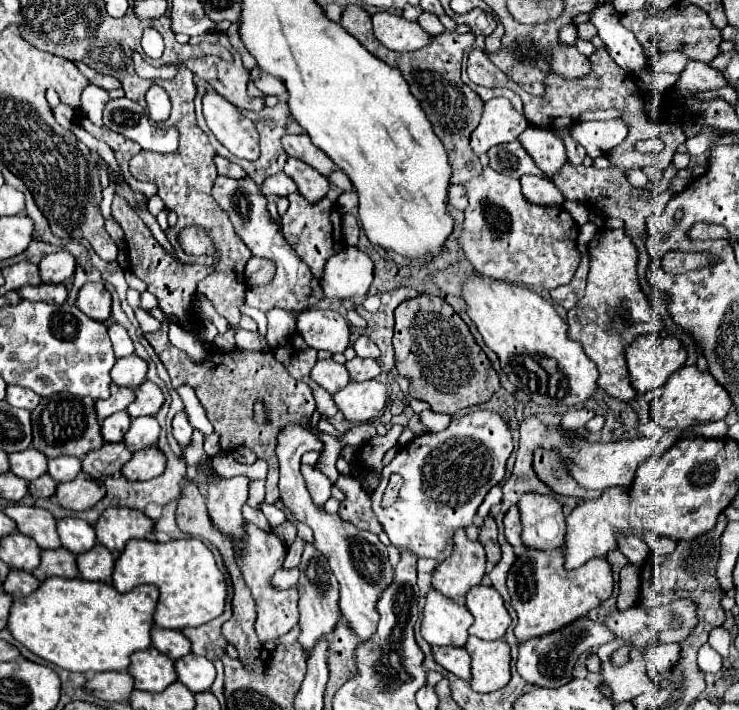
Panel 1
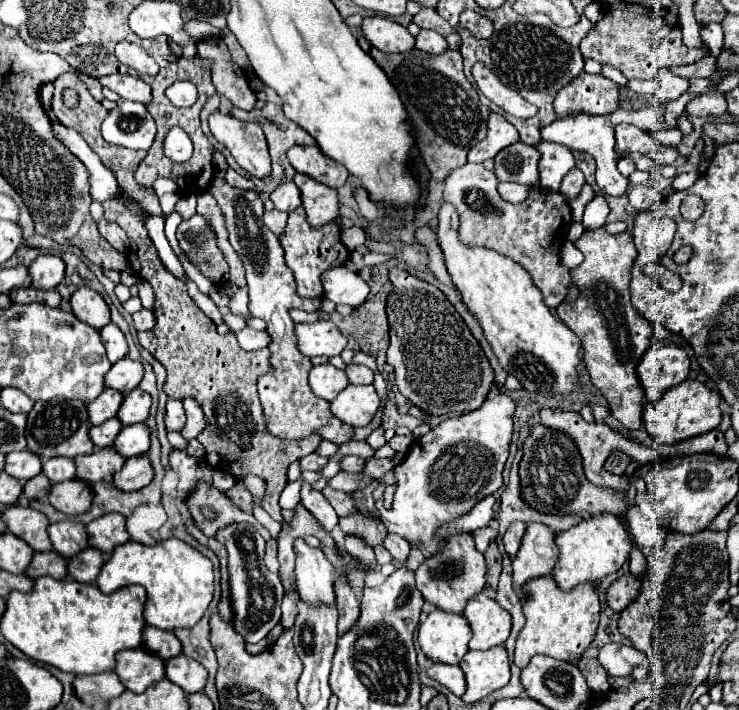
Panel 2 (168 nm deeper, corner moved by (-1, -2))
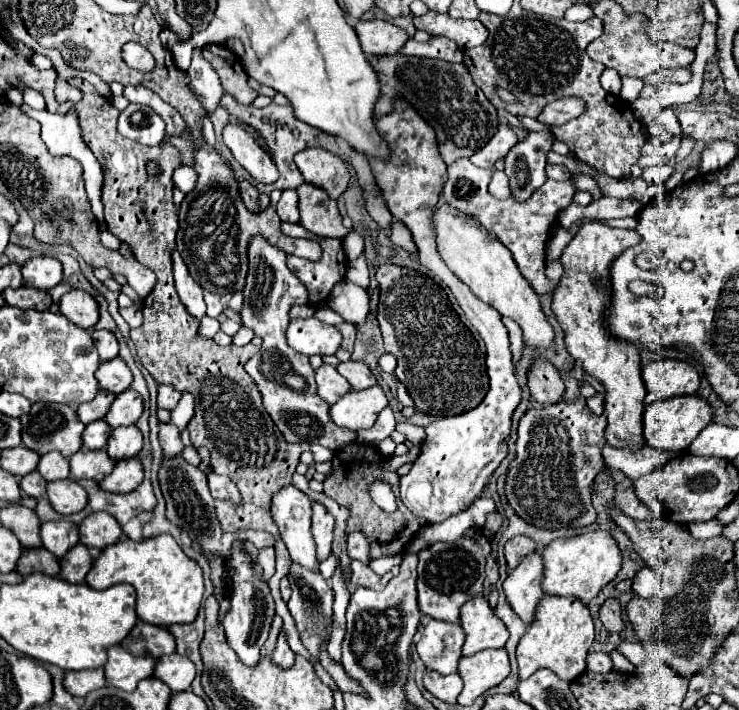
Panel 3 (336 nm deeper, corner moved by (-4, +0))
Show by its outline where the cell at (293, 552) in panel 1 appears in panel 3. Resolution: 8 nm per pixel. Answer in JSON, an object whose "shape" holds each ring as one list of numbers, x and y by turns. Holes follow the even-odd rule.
{"shape":[[283,633,277,637,277,643,275,643,275,651,271,655,271,661,273,661,273,665,277,665,281,669,291,669,293,663,295,663,295,653,289,649]]}

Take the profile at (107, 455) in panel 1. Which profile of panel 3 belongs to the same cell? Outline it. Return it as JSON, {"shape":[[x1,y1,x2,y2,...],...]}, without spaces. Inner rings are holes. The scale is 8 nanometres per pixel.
{"shape":[[105,449,99,451,79,451,75,455,69,457,69,469,73,463,73,477,75,479,93,479,93,481,101,481,105,475,111,473,115,461,105,453]]}

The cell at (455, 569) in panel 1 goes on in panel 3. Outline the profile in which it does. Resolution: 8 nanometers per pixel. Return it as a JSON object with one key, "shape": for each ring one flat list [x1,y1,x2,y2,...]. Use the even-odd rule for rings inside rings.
{"shape":[[481,527,467,529,459,539,451,543,437,541,429,549,419,551,419,579,417,579,417,601,423,615,429,615,437,621,457,623,459,621,459,607,483,595,483,581,485,581,485,561,491,553,489,539,481,531]]}

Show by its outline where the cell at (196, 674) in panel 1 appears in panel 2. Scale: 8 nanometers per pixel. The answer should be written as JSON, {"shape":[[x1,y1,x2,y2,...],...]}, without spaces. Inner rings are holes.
{"shape":[[180,655,166,661,166,679,180,685,186,693,198,693,206,687,208,671,196,659]]}

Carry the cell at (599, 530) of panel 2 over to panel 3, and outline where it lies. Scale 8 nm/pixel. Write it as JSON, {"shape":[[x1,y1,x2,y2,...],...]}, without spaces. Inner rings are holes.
{"shape":[[591,531,567,539,557,539,541,551,543,581,541,589,547,595,577,597,585,605,599,595,599,591,615,579,621,569,621,551,607,531]]}

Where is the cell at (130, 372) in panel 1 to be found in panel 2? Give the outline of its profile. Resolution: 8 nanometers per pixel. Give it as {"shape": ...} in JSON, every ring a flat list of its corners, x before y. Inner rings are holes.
{"shape":[[124,357,118,363,114,363,112,369,106,373,106,387,112,387,126,395,140,385,142,375,144,375,142,363,132,361,130,357]]}

